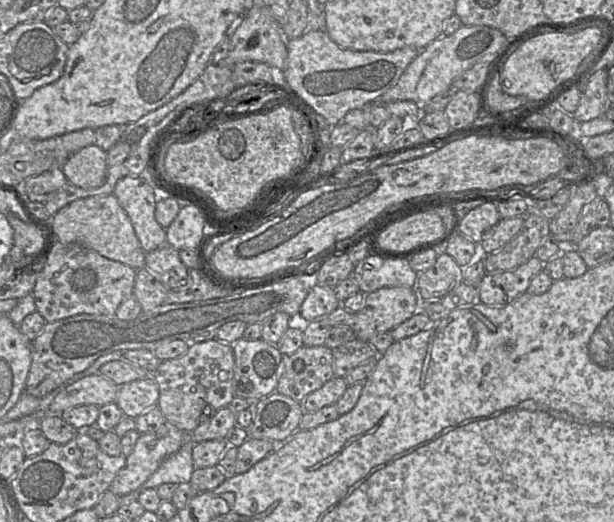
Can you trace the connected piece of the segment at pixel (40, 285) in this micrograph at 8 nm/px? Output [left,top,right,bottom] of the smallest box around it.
[32,241,136,322]

